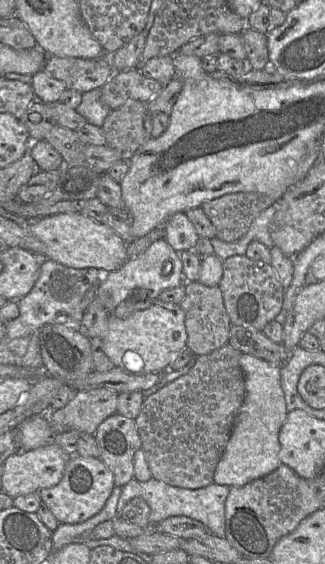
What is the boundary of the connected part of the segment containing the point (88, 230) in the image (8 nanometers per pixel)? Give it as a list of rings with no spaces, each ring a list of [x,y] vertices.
[[[80,212],[60,213],[31,221],[33,235],[44,246],[45,259],[70,268],[118,270],[127,260],[127,243],[111,228]]]

